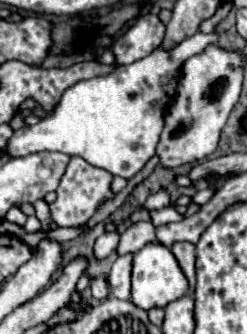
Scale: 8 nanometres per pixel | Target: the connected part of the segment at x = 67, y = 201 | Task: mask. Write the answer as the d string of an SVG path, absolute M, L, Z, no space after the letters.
M70 158L70 164L60 180L60 186L56 188L56 194L58 198L50 204L50 210L52 210L52 220L56 222L56 226L82 226L86 224L96 208L114 198L114 192L110 190L110 184L112 184L112 174L110 172L104 172L102 168L94 168L90 166L86 160L82 158Z

